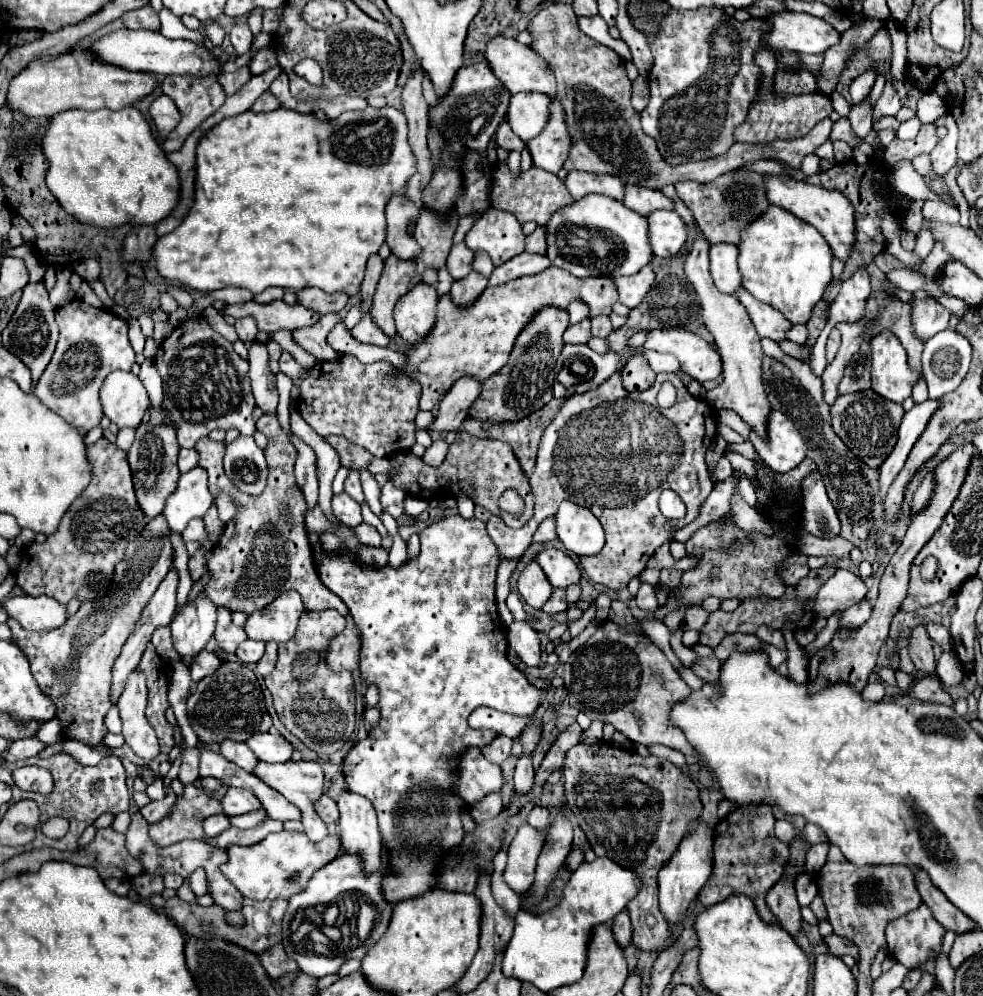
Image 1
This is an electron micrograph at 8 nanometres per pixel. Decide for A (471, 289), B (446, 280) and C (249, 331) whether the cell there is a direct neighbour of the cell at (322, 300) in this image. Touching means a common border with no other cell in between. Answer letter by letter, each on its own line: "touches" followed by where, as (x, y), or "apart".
A: apart
B: apart
C: apart

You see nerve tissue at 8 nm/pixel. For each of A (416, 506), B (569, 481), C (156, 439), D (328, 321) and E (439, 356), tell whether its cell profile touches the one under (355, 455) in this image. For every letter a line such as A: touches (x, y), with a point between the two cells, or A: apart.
A: touches (418, 496)
B: touches (529, 483)
C: apart
D: apart
E: apart

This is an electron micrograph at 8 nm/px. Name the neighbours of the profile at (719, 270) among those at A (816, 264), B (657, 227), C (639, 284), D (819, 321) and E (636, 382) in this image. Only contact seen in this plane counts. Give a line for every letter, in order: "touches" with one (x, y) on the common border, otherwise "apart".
A: touches (738, 267)
B: apart
C: apart
D: apart
E: apart

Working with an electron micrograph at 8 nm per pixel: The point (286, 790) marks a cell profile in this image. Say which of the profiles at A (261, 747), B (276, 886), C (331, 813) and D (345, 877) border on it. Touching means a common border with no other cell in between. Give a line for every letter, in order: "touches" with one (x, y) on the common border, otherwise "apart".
A: touches (275, 762)
B: touches (314, 841)
C: touches (316, 811)
D: apart

